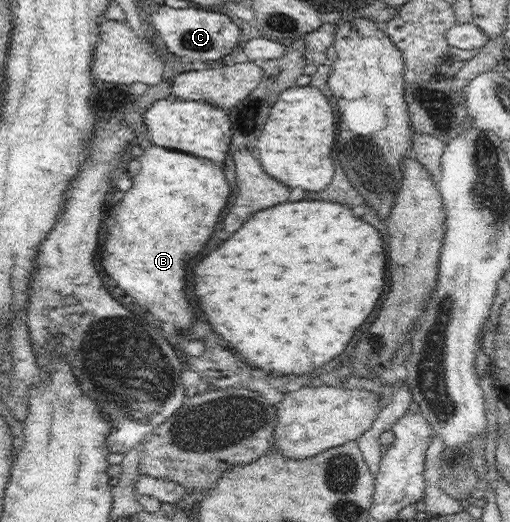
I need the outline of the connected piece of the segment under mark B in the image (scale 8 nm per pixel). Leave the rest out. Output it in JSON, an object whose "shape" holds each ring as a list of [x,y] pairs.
{"shape":[[[150,143],[138,157],[140,170],[132,180],[132,187],[124,193],[122,201],[114,205],[114,227],[104,241],[102,267],[138,305],[146,307],[160,321],[170,321],[176,327],[186,327],[194,321],[194,311],[184,295],[186,263],[210,239],[220,213],[230,197],[230,187],[224,179],[224,170],[212,160],[190,155],[188,152],[160,147]]]}

